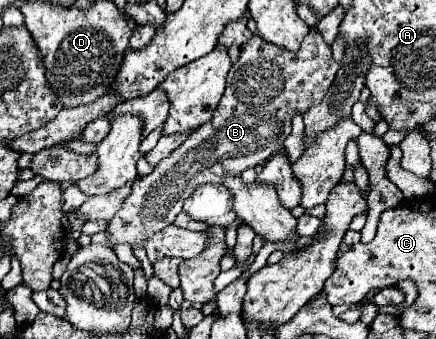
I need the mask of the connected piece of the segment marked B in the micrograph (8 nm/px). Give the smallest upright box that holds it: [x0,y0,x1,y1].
[107,31,339,247]

